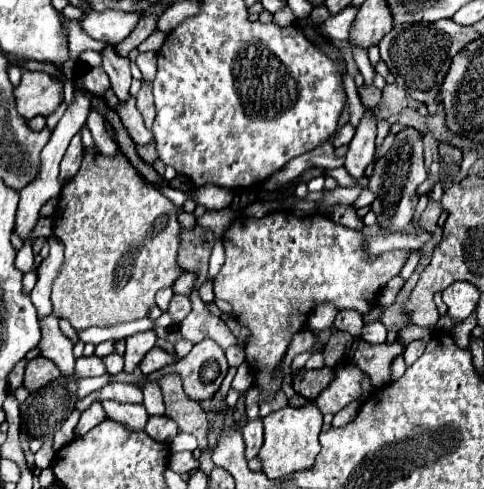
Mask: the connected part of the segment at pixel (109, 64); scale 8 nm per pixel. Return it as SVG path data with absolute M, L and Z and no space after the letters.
M107 45L103 51L103 71L109 75L109 81L111 81L111 87L115 91L115 95L119 99L127 99L129 95L129 87L131 87L131 69L129 69L129 59L127 57L121 57L115 47Z

